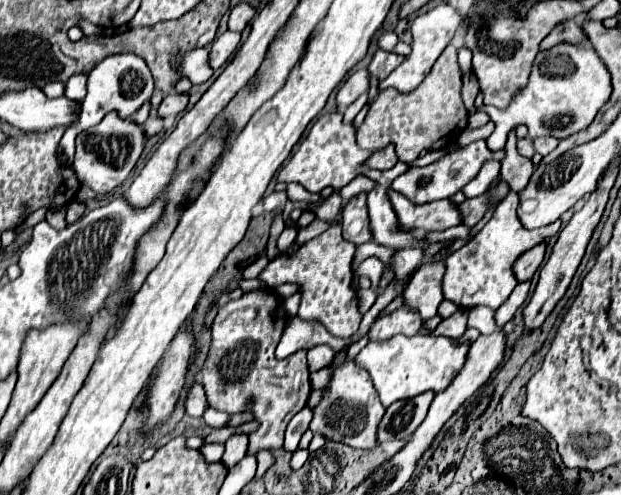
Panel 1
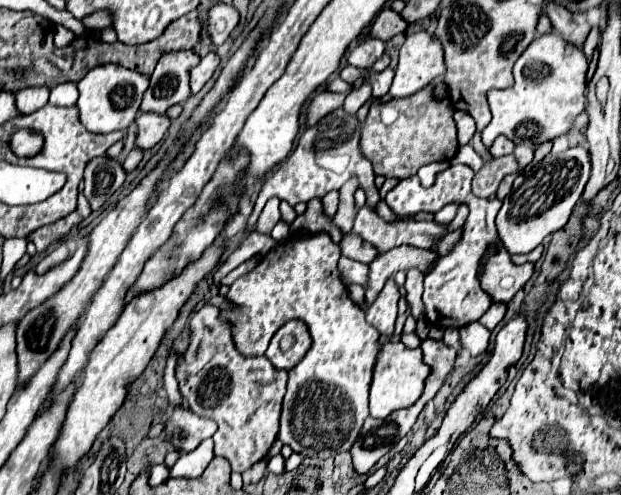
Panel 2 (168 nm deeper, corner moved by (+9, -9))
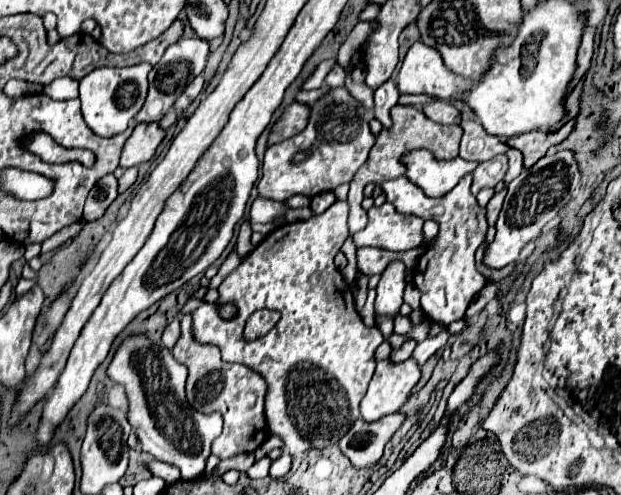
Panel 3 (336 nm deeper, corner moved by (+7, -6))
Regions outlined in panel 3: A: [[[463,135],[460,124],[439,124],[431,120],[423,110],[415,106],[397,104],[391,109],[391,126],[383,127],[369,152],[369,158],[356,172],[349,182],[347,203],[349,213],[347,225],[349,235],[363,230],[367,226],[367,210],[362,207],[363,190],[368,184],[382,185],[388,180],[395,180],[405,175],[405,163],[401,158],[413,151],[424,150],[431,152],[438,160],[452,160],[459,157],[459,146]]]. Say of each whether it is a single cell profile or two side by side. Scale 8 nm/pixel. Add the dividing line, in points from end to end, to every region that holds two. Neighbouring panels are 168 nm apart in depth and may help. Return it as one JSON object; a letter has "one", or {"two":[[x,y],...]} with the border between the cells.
{"A":"one"}

